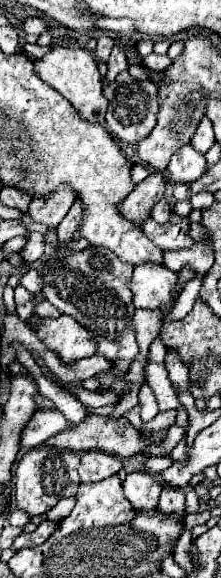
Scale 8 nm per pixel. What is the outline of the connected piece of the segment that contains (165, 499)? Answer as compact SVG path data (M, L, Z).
M166 487L162 493L160 493L160 503L158 503L158 509L162 513L174 513L174 515L180 515L184 513L184 491L182 489L170 489Z

